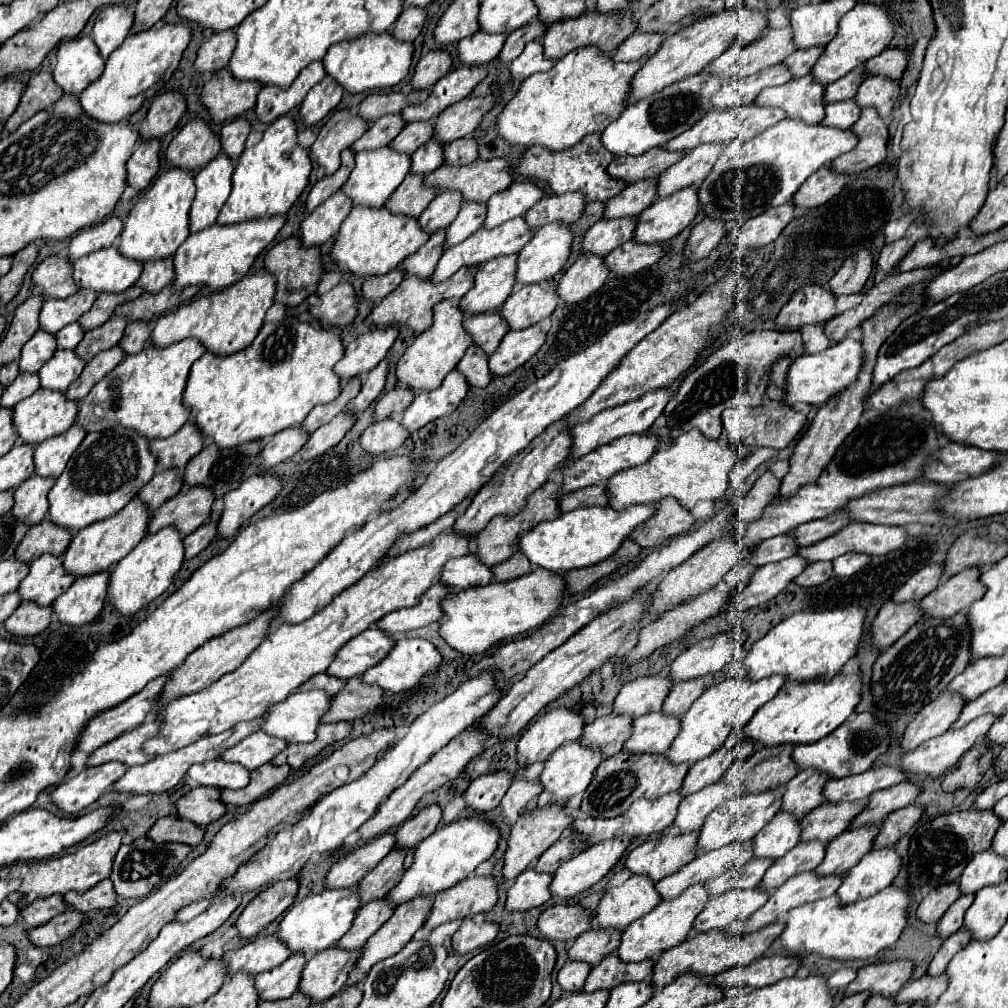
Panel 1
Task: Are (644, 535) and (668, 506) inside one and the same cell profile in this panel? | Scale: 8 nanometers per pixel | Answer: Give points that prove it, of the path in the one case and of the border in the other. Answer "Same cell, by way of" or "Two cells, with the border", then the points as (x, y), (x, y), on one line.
Same cell, by way of (658, 523)

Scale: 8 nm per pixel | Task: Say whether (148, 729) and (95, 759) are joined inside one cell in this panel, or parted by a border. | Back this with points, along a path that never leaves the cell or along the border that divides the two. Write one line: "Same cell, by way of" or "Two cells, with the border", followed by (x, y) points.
Same cell, by way of (116, 750)

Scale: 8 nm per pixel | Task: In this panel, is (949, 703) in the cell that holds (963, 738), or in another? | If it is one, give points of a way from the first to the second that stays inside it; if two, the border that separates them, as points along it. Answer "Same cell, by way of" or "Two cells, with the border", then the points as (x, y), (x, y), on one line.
Two cells, with the border (906, 752), (914, 750), (923, 742), (936, 738), (953, 727)

